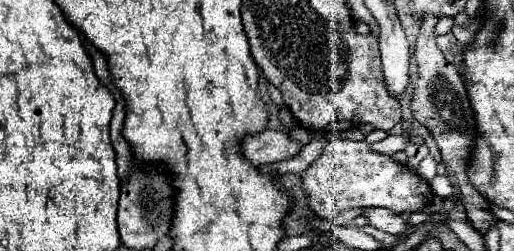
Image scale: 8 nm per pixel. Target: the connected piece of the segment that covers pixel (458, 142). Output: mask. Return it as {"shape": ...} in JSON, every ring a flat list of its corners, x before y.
{"shape":[[433,17,425,19,421,33,419,33,419,39,417,39,415,61,417,61,419,77,417,77,413,95,411,95,411,113,421,125,425,125,429,129,435,143,439,145,441,159,443,159,443,165,447,169,447,179,455,187,459,201,465,205,465,211,467,211,471,225,481,233,497,219,487,209,485,197,477,193,477,189,469,183,469,179,465,175,465,159,469,155,469,147,471,147,471,141,475,135,475,123,473,123,473,113,471,113,469,101,467,101,467,91,465,91,463,79,461,79,457,67,453,67,445,59,445,55,441,53,441,49,435,43,435,35,431,33,437,21,439,19,433,19]]}

